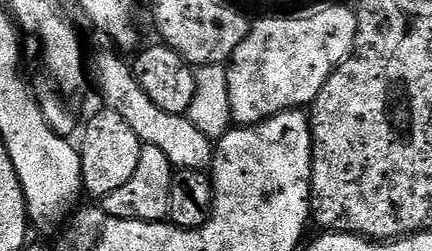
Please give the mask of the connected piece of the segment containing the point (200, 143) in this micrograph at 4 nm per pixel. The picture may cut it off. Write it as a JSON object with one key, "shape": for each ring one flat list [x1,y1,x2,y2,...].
{"shape":[[116,49,101,50,91,58,91,78,97,81,97,90,108,109,119,112,123,120,127,120,128,126,139,136,143,144,160,148,167,155,167,160,177,170,200,170,208,171,213,165,214,139,203,136,195,124,191,124,188,116,183,114,168,114,143,92,143,88,137,83,130,63,124,62,122,55]]}

